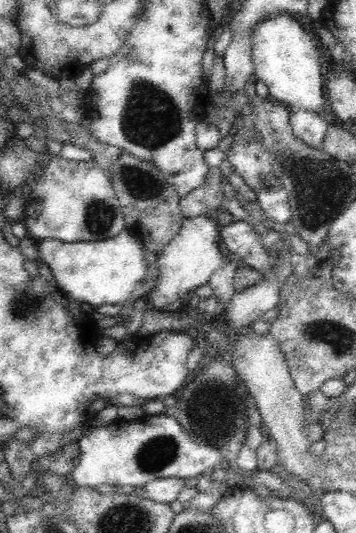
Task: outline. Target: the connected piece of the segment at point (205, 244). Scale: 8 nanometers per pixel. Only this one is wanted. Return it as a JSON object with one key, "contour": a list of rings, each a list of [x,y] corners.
{"contour":[[[211,218],[184,219],[177,235],[156,253],[159,265],[159,277],[155,289],[151,291],[149,306],[164,312],[185,311],[181,301],[185,293],[199,289],[209,284],[210,277],[224,263],[224,257],[219,250],[221,236],[219,225]]]}

